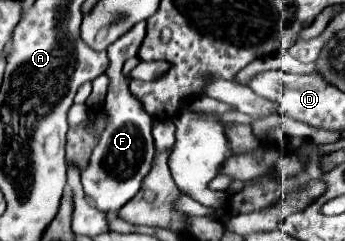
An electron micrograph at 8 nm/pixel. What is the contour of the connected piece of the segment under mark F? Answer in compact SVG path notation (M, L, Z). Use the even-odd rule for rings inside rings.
M138 22L122 38L118 38L112 46L108 46L110 66L106 70L106 76L110 78L110 88L104 102L106 126L98 138L98 144L94 146L94 152L90 154L88 166L82 170L82 186L86 196L92 200L96 210L106 214L118 212L126 202L130 202L138 194L142 180L148 176L154 162L150 116L144 110L142 102L136 96L132 96L128 88L128 78L124 78L122 74L124 60L138 54L144 36L146 36L146 22Z

